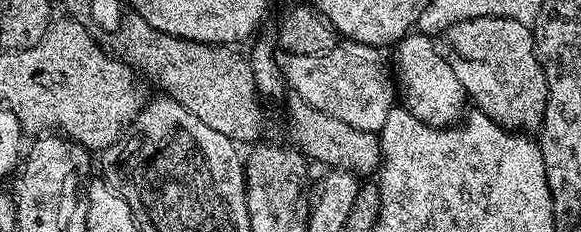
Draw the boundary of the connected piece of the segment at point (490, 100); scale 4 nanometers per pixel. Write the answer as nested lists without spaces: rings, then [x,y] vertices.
[[[479,16],[451,24],[436,35],[435,41],[439,56],[451,64],[451,72],[455,72],[455,77],[476,109],[491,116],[491,120],[507,130],[540,131],[547,106],[547,80],[533,47],[533,31],[530,27],[519,24],[519,20],[507,20],[503,16]]]

